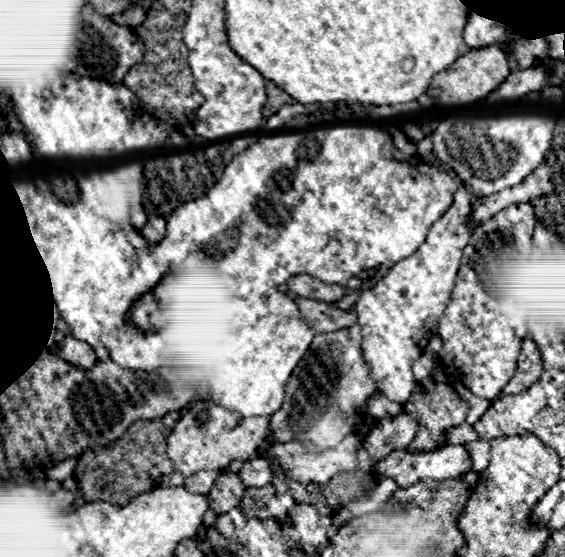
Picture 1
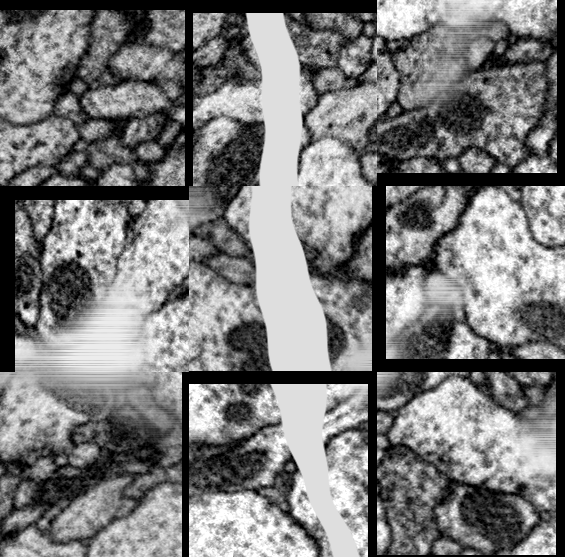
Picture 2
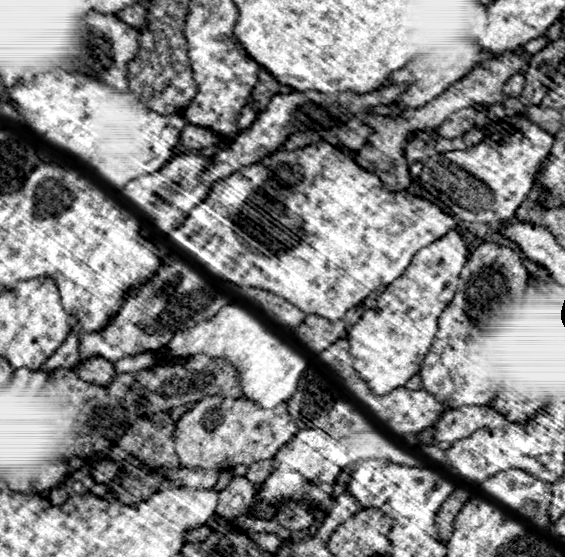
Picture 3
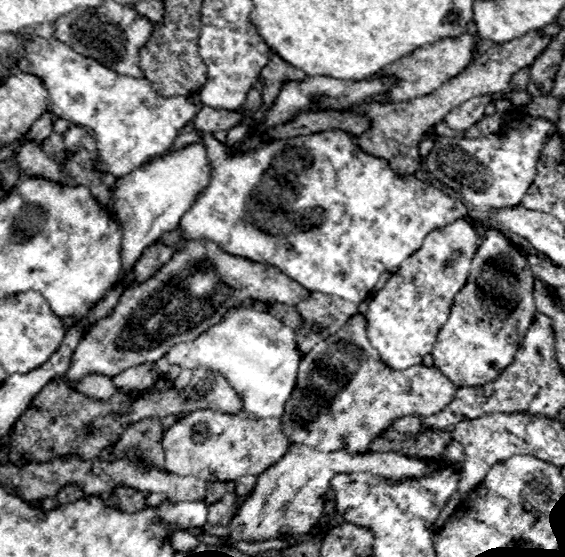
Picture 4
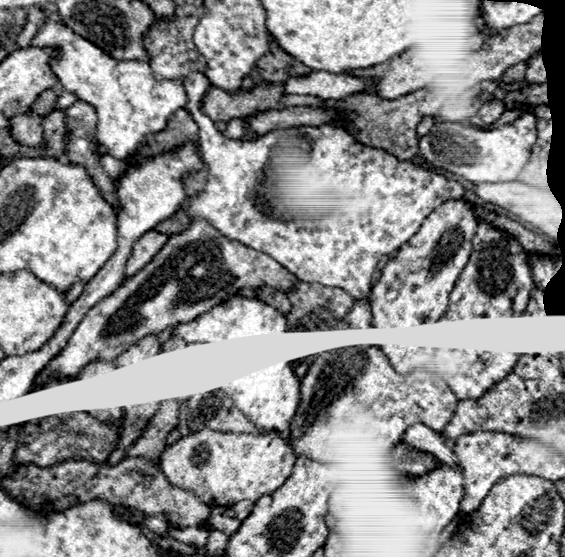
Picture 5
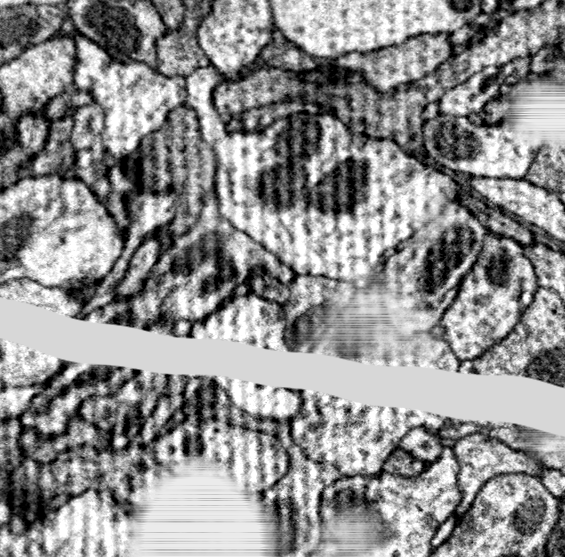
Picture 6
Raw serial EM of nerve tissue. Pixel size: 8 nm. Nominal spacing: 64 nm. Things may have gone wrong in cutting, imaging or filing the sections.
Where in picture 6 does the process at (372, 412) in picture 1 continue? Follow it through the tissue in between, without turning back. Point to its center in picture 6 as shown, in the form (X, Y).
(425, 446)

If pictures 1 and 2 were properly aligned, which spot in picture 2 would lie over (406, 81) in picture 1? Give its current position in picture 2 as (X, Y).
(151, 505)

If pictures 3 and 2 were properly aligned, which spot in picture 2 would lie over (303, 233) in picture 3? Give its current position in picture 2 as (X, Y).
(221, 344)

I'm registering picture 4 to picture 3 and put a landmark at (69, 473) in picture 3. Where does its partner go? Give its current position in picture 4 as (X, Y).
(63, 481)

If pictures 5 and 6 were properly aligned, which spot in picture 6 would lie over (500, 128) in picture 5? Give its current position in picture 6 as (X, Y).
(506, 123)

